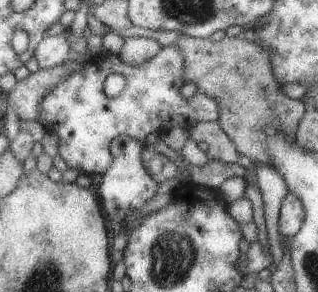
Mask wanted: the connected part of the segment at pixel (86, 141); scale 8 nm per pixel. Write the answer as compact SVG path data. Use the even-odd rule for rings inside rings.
M175 45L164 46L156 57L137 66L125 64L114 54L102 52L84 63L81 70L63 79L52 91L47 91L39 109L40 122L48 132L54 132L58 136L58 153L68 166L77 168L82 174L97 178L105 174L112 163L110 144L117 137L127 135L144 141L148 134L156 130L162 134L166 130L179 127L189 132L200 122L218 122L220 112L217 99L205 93L192 99L186 99L181 94L181 87L185 83L185 67L181 49ZM111 74L121 74L127 80L126 86L117 98L108 98L103 92L104 82Z

